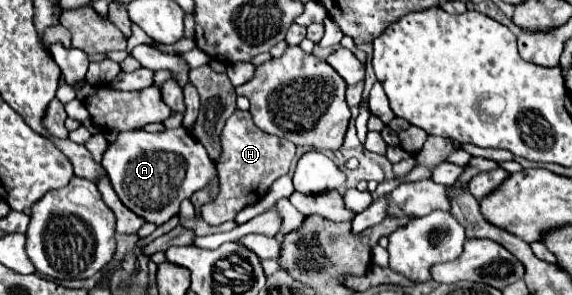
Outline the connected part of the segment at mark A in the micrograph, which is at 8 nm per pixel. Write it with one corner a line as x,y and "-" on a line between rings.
184,127
164,133
120,133
118,139
106,149
102,167
106,167
108,179
120,201
130,211
156,225
162,225
172,215
176,215
182,199
188,199
192,193
208,187
218,179
218,169
214,167
208,151
198,139
186,133

